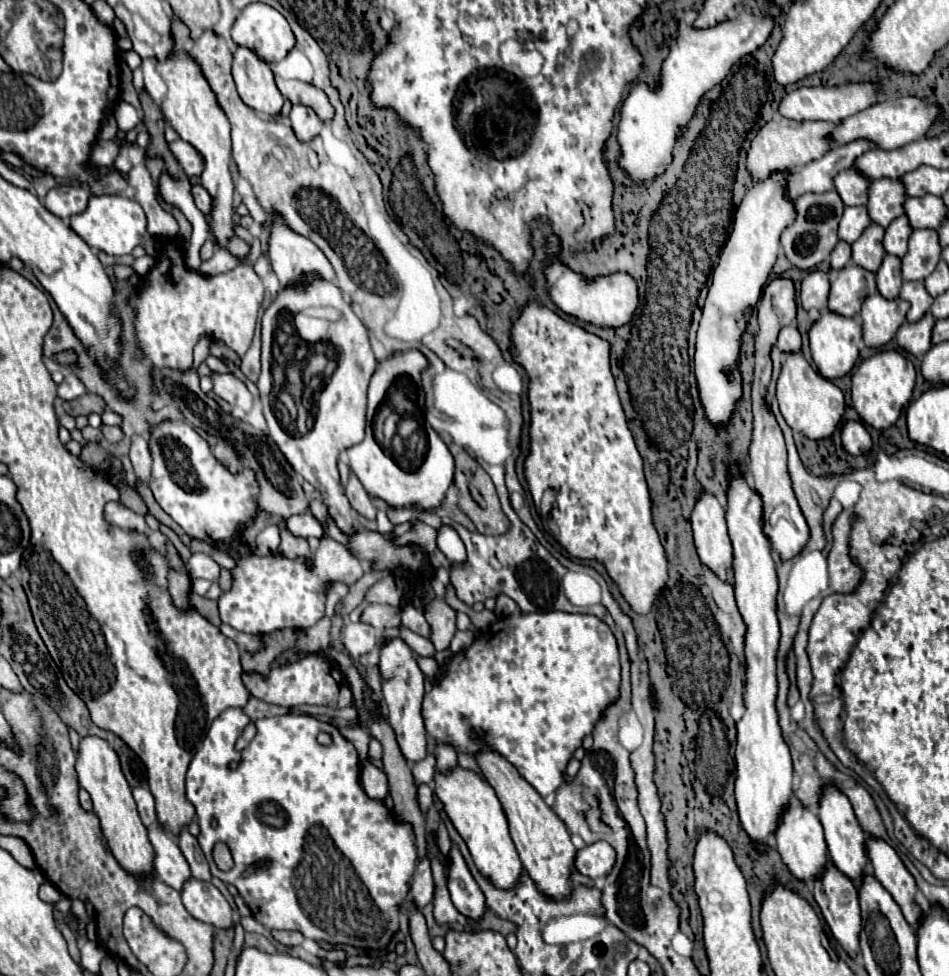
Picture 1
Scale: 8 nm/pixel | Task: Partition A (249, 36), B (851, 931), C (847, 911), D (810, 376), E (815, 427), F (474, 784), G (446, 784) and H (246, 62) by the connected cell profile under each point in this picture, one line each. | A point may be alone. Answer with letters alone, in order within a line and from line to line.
A
B C
D E
F G
H

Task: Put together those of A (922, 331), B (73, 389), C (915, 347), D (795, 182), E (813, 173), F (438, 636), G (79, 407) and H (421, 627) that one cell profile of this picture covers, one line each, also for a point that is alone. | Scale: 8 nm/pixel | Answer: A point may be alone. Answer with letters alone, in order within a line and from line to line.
A C
B
D E
F
G
H

